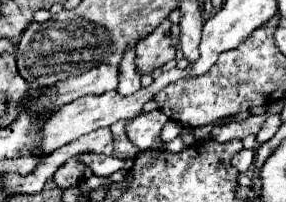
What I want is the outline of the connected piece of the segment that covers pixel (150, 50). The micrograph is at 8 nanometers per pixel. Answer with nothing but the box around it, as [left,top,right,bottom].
[135,21,175,75]

